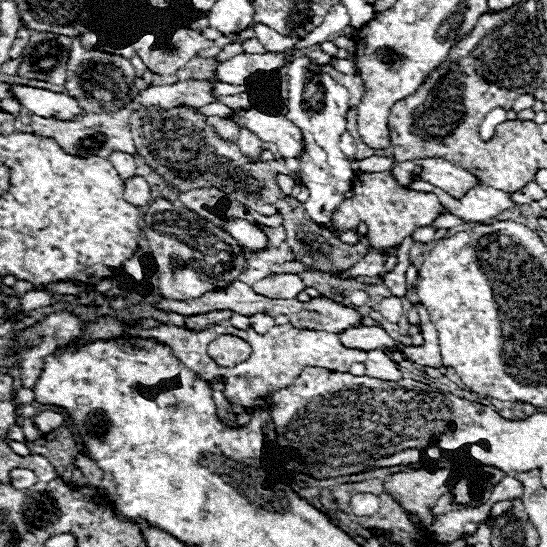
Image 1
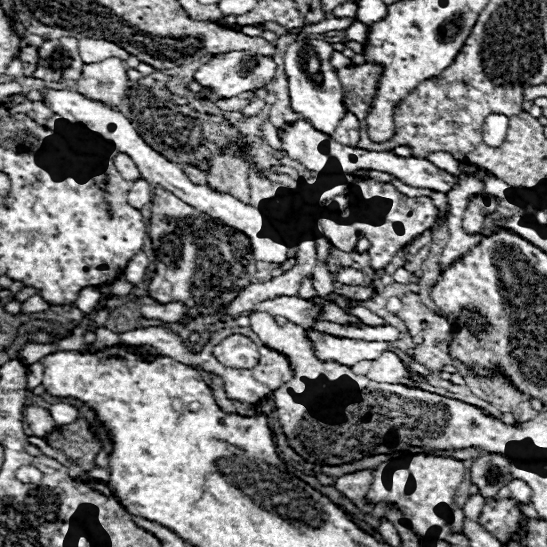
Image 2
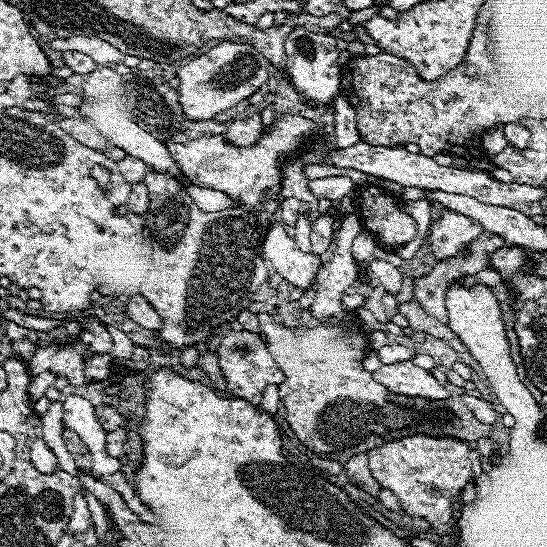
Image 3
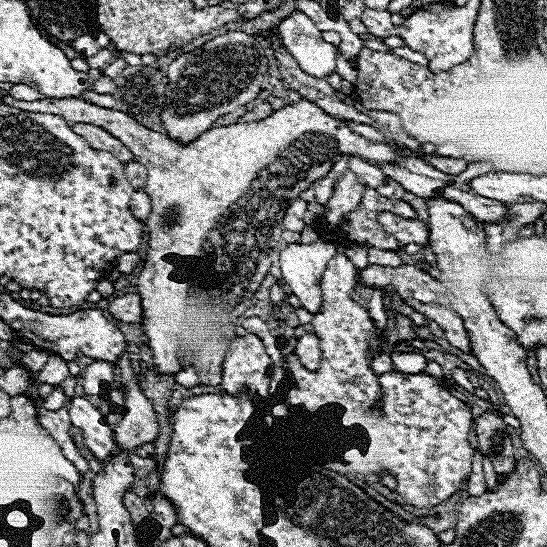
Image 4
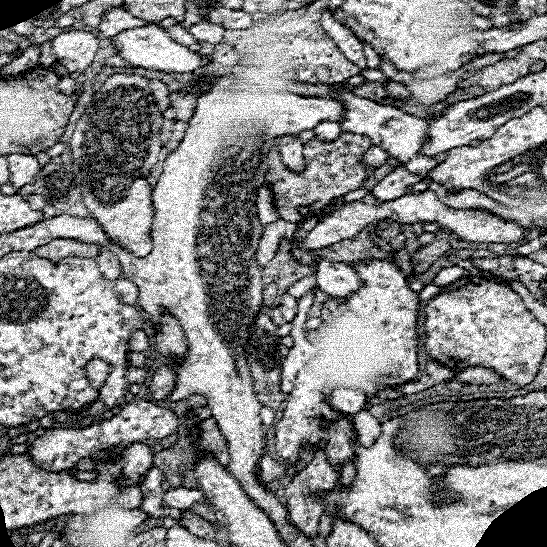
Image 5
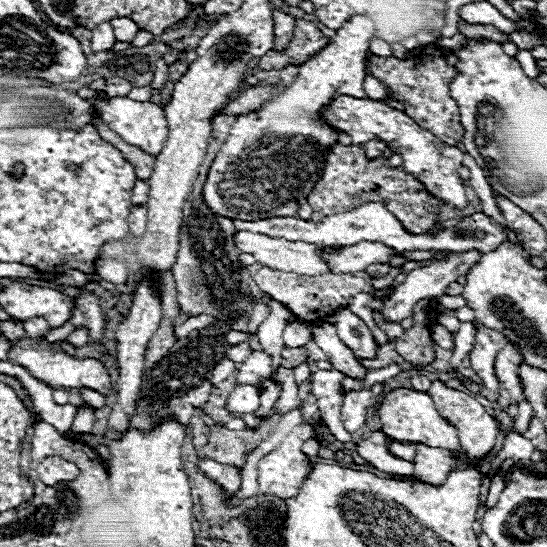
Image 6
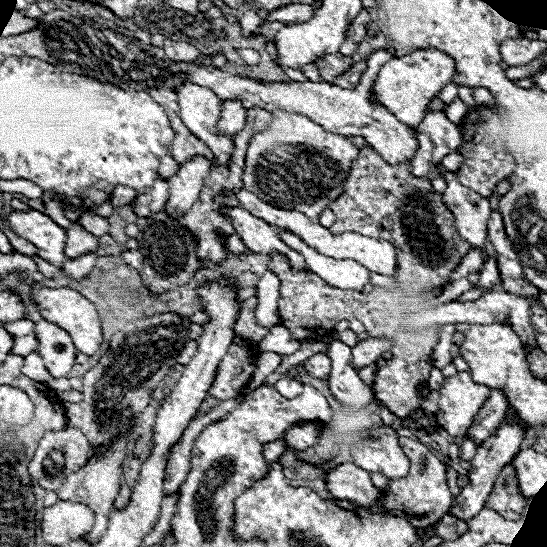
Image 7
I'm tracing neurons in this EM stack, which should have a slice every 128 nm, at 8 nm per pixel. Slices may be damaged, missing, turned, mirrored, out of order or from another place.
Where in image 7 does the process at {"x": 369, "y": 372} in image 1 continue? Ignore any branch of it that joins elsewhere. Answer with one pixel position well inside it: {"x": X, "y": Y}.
{"x": 382, "y": 457}

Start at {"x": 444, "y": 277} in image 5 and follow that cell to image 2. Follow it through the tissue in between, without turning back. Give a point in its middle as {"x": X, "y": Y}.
{"x": 328, "y": 348}

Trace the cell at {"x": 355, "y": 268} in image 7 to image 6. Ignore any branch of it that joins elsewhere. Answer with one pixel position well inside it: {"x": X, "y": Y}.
{"x": 350, "y": 260}

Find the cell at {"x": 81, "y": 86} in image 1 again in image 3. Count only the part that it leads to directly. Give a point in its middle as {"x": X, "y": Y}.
{"x": 104, "y": 83}

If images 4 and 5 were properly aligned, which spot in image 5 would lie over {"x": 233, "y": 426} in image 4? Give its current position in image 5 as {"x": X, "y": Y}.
{"x": 321, "y": 424}

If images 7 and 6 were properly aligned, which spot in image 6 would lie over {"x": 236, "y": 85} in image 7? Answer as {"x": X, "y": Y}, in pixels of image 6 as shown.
{"x": 184, "y": 103}

